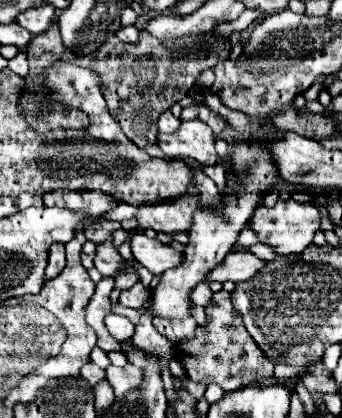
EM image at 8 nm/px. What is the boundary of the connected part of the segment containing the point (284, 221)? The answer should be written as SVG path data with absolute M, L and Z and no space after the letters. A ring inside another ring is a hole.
M278 200L276 206L256 208L254 216L250 218L250 228L256 232L262 244L268 244L276 250L276 254L300 254L308 244L312 244L314 232L320 228L320 212L310 202L296 202L296 200Z

